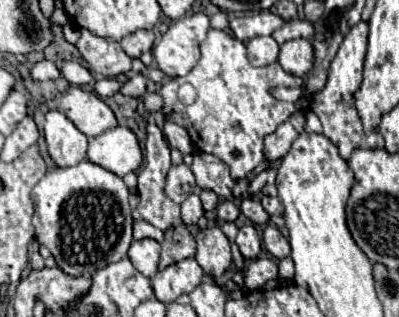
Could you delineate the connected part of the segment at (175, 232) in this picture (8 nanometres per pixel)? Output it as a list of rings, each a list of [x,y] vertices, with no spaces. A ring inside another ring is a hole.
[[[183,223],[177,225],[177,227],[167,229],[161,245],[163,245],[165,251],[169,251],[169,255],[175,261],[181,261],[181,259],[187,259],[187,257],[195,255],[195,239]]]

